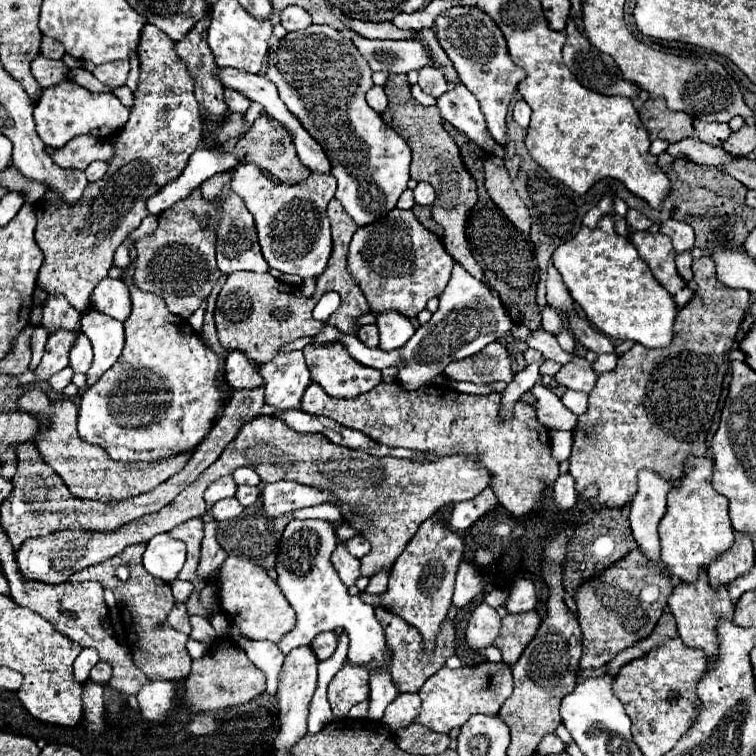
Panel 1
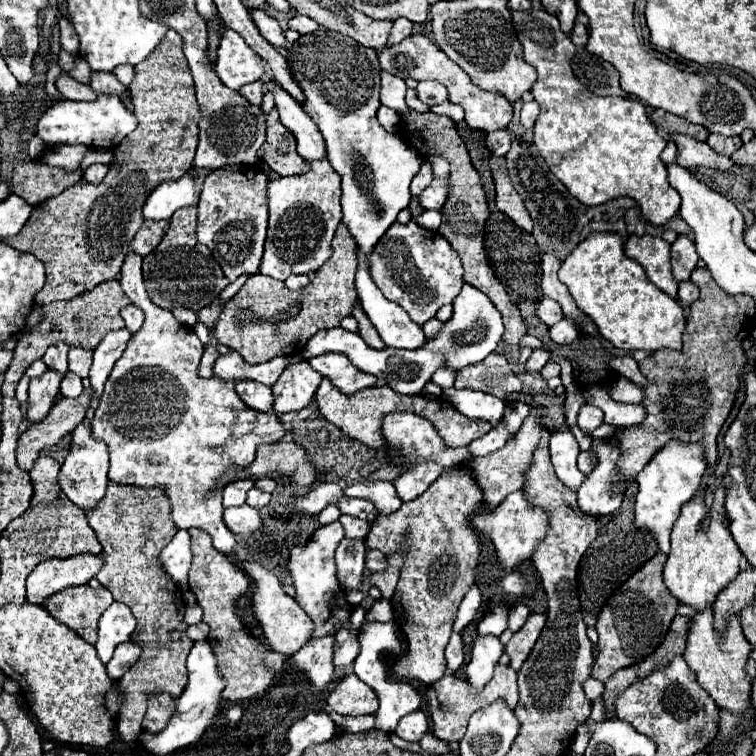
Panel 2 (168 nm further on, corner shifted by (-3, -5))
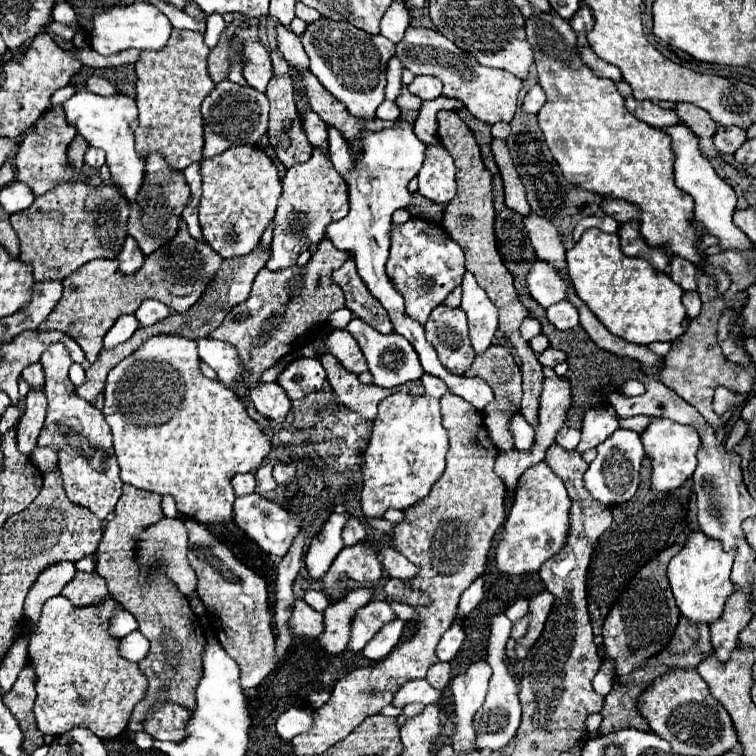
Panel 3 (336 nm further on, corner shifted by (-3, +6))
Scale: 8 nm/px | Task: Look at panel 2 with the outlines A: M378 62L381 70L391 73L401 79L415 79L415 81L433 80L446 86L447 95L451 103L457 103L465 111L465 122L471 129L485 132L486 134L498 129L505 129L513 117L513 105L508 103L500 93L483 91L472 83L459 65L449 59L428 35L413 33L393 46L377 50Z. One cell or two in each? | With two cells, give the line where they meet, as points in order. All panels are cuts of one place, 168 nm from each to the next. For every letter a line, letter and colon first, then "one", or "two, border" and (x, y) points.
A: one

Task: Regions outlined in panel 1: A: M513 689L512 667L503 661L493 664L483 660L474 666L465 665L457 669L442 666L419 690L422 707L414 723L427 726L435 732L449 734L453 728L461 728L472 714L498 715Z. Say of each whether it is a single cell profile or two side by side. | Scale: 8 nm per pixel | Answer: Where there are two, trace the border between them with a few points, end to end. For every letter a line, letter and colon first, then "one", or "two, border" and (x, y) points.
A: one

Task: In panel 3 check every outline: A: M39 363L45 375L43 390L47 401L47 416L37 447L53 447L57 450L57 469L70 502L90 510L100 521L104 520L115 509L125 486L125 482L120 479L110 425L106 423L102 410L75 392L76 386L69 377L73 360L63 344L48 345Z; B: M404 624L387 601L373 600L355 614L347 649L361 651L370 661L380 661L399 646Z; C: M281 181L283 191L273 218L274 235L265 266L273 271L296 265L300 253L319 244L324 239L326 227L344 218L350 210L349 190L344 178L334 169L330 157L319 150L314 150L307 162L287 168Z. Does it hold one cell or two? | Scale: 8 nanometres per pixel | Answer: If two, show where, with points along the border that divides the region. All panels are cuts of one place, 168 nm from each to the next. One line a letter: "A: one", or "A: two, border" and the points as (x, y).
A: one
B: two, border (397, 619), (386, 623), (363, 646), (361, 651)
C: one

